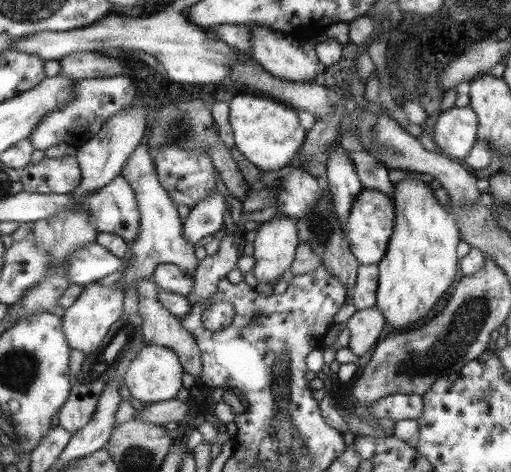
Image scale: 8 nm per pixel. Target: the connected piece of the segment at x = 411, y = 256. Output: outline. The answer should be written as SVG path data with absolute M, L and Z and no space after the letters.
M404 178L393 183L396 213L395 230L388 251L379 267L377 306L394 331L410 330L414 323L430 319L434 305L450 289L458 275L456 247L460 243L458 227L452 215L434 197L429 183Z

